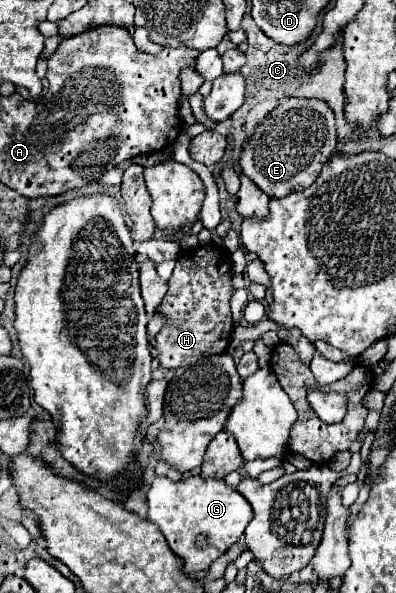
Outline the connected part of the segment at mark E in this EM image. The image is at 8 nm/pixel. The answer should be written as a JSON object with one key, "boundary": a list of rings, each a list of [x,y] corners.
{"boundary":[[[288,97],[266,117],[256,133],[248,139],[240,155],[242,173],[250,177],[268,197],[286,197],[288,193],[310,187],[320,175],[322,165],[336,151],[336,117],[332,107],[322,99]]]}

